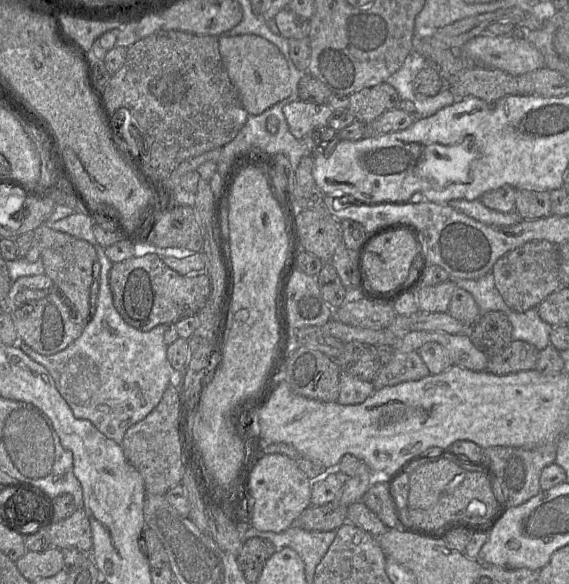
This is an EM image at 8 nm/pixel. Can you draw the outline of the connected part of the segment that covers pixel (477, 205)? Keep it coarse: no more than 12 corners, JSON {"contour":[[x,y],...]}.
{"contour":[[456,199],[447,204],[487,225],[510,226],[523,220],[486,207],[480,199]]}

